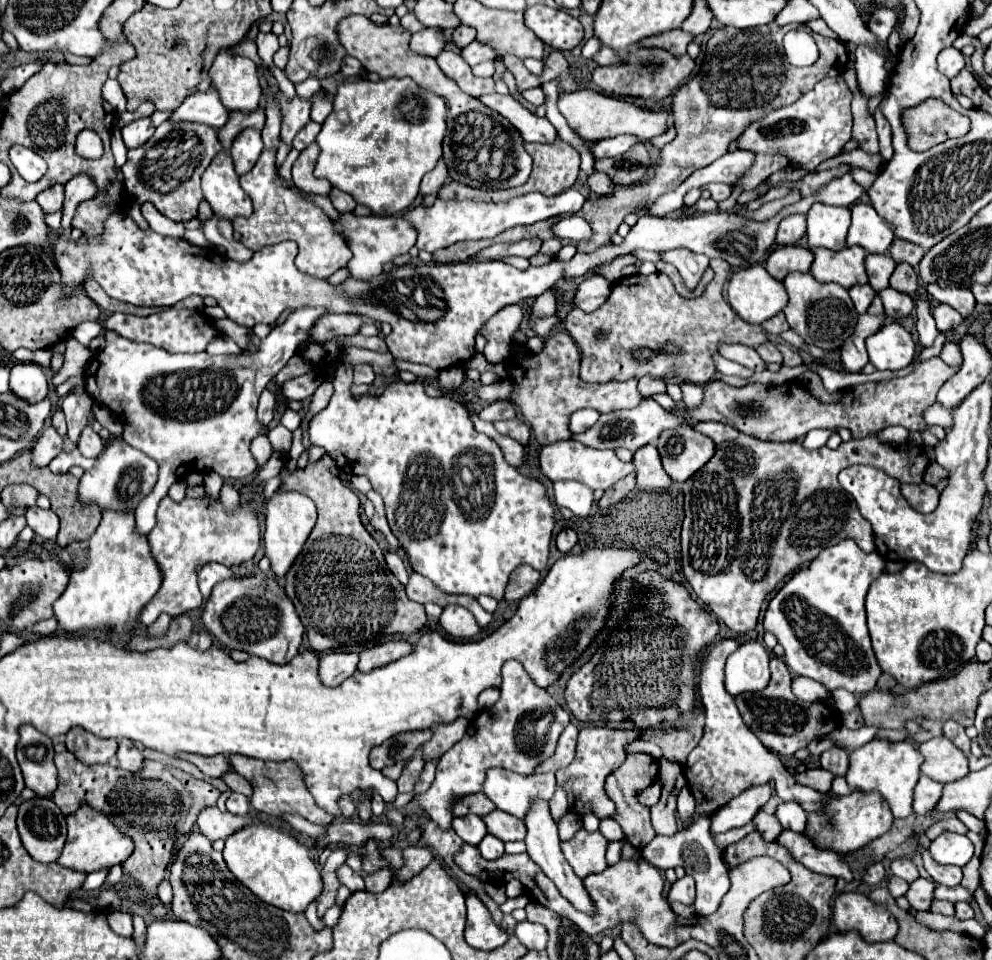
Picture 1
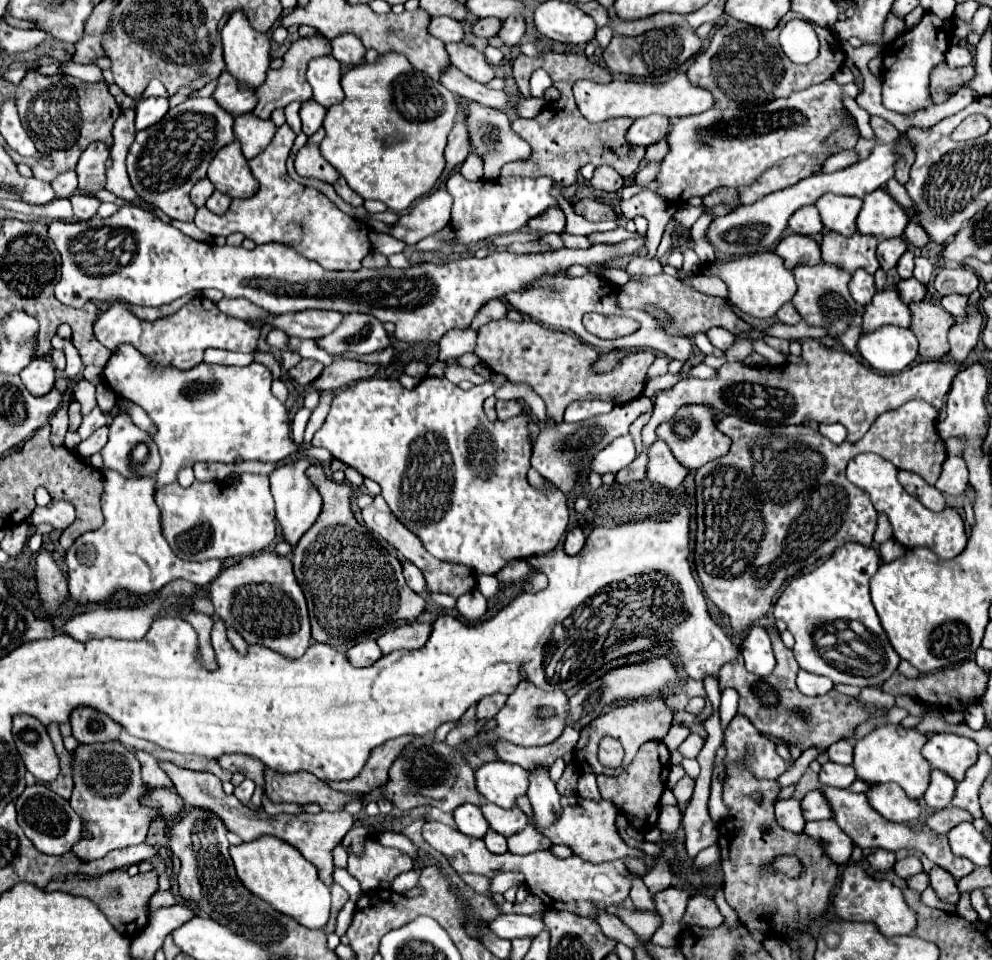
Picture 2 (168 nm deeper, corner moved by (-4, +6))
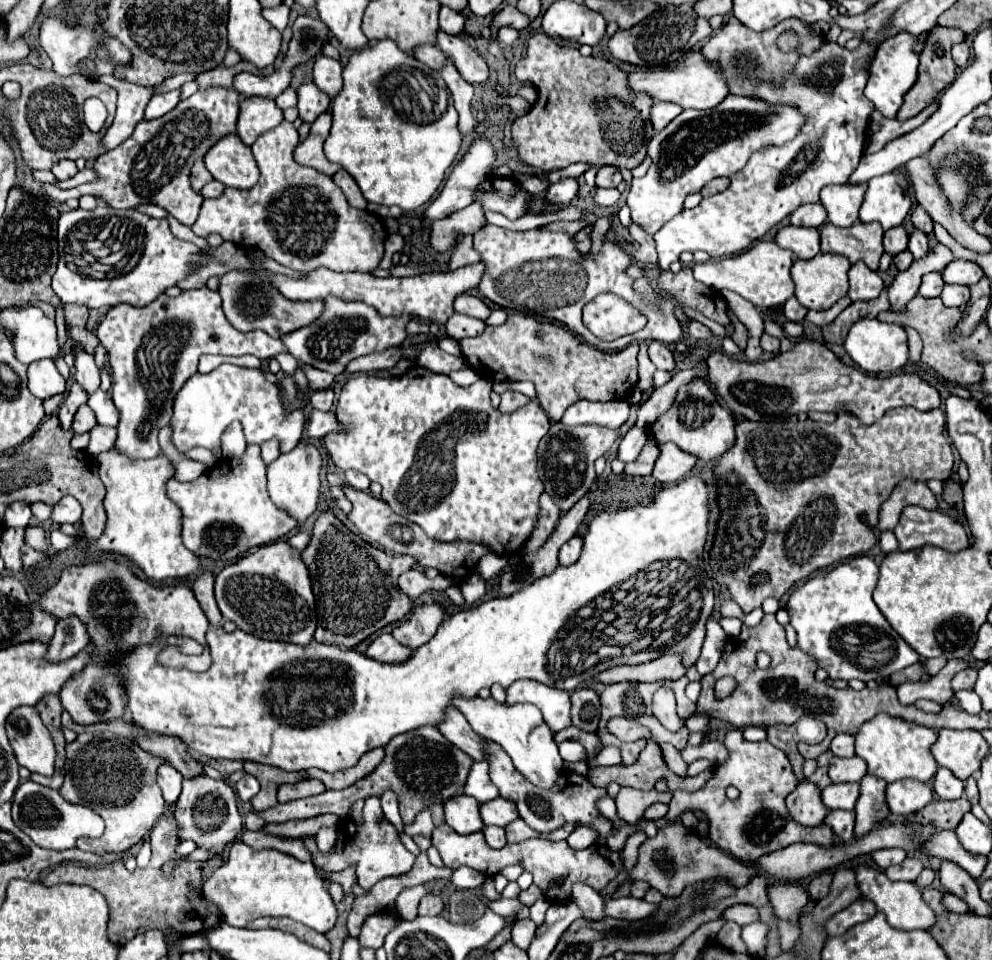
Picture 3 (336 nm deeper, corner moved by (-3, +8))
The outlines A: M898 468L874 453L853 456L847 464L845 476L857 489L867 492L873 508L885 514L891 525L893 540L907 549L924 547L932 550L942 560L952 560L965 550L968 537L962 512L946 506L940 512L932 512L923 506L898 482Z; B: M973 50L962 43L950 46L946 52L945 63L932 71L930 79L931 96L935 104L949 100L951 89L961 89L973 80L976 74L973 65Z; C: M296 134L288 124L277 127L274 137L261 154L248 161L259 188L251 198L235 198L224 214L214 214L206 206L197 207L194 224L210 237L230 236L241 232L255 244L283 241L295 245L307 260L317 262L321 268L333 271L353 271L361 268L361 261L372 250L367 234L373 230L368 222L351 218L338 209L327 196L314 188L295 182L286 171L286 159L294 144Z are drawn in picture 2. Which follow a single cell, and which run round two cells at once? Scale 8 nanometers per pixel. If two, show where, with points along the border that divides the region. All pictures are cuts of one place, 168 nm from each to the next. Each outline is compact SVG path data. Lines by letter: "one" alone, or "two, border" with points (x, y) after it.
A: one
B: two, border (945, 64), (951, 68), (971, 66)
C: one

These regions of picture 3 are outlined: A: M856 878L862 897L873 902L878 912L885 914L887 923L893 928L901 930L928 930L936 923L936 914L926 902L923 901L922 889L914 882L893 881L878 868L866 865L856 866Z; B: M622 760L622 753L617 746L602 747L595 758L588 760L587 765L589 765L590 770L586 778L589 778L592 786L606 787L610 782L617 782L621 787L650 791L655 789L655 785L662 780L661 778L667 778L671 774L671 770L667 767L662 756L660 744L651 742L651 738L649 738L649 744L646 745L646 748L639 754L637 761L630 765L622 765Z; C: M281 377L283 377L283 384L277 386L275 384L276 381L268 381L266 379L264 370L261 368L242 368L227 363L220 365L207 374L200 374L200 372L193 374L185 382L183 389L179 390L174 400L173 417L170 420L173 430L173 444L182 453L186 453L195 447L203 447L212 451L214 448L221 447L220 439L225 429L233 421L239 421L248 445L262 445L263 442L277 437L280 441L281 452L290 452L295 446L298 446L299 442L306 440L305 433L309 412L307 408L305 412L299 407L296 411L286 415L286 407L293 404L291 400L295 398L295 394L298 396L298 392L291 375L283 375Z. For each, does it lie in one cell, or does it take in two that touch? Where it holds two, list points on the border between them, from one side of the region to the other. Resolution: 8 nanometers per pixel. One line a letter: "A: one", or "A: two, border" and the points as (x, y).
A: one
B: two, border (621, 765), (595, 765), (590, 769)
C: one

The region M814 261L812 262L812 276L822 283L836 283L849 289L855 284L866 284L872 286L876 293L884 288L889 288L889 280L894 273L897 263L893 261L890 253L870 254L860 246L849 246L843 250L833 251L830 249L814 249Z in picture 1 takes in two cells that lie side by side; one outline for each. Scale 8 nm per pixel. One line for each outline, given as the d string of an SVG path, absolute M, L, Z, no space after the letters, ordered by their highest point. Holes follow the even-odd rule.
M849 246L843 250L814 249L812 276L822 283L836 283L849 289L855 284L869 283L865 267L866 250Z
M867 253L865 258L865 267L868 274L869 286L876 293L881 292L884 288L889 288L889 280L894 273L897 263L893 261L890 253L870 254Z

